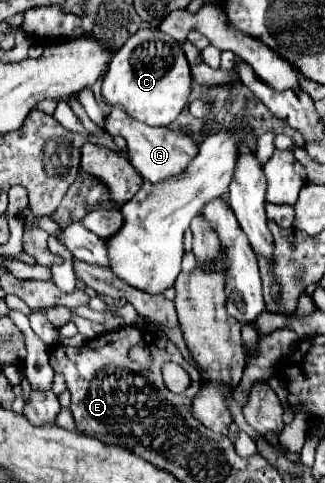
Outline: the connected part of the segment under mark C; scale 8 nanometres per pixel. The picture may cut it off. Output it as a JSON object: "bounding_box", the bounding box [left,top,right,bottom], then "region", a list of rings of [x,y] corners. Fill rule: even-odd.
{"bounding_box":[102,29,192,125],"region":[[[138,29],[112,57],[102,81],[102,95],[108,105],[122,105],[128,113],[146,125],[170,125],[186,107],[192,87],[192,73],[182,45],[166,37],[160,29]]]}

